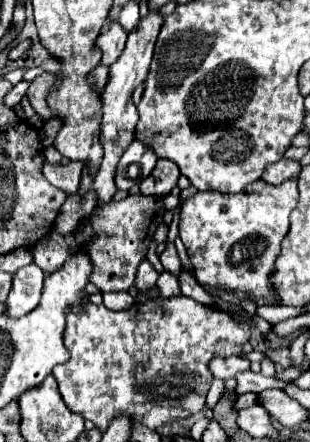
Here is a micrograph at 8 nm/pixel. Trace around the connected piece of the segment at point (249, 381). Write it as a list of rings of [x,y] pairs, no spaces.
[[[246,372],[246,374],[240,374],[236,376],[238,380],[238,388],[236,392],[238,394],[246,394],[246,392],[264,392],[266,388],[278,388],[278,390],[284,390],[288,384],[292,382],[286,382],[286,380],[278,380],[278,378],[266,378],[262,374],[254,374],[254,372]]]

